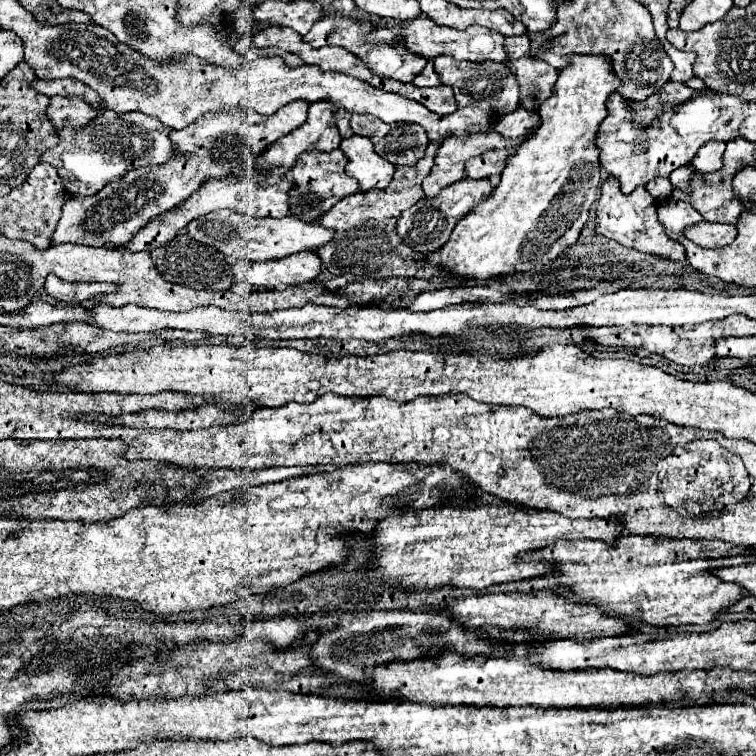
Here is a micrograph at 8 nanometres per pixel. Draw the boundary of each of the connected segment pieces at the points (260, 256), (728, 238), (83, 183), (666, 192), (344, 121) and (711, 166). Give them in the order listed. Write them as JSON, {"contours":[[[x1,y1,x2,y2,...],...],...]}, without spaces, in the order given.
{"contours":[[[215,210,197,220,191,220,187,224,187,234,203,244,209,244,221,250,225,256,231,256,237,260,243,258,251,262,269,262,269,260,281,260,299,252,313,252,319,246,325,246,327,242,333,240,333,230,323,228,319,224,303,222,293,216,255,218,255,216,237,214,233,210]],[[701,222,697,226,691,226,685,230,685,236,689,236,695,244,703,248,721,248,735,240,737,230,731,224,713,224,713,222]],[[103,110,99,112,85,130,73,130,67,126,59,134,59,146,45,150,41,154,41,162,51,164,67,192,91,196,97,194,107,182,113,182,125,176,133,168,165,164,169,162,177,150,169,138,171,130,157,122,157,118,149,118,141,112,113,112]],[[653,178,649,184,647,184,647,192,655,198,655,200,665,200,671,196,671,190,673,190,673,184,669,178]],[[339,108,339,110,333,114,333,118,335,118,335,124,337,124,337,128,339,128,341,136,343,136,343,138,349,138,349,136,353,134,353,132,351,132,351,128,349,128,349,118,351,118,351,114]],[[710,141,701,146,691,164,701,173,715,172,722,167,722,157,726,144,720,141]]]}

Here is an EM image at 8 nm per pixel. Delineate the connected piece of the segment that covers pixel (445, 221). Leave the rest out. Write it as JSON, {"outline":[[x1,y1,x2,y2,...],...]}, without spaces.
{"outline":[[463,178,459,182,453,182,447,188,443,188,435,198,423,198,415,206,405,210,405,214,401,214,401,220,397,220,397,234,415,252,429,254,429,252,437,250,439,246,443,246,449,240,449,234,457,226,457,222,465,214,469,214,477,204,481,204,485,198,489,198,491,192,493,192,493,188,487,180]]}

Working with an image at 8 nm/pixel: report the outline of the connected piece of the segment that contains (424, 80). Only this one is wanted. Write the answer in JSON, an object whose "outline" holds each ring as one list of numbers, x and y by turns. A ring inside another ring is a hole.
{"outline":[[427,62,427,66,421,70,421,74,417,74,413,78,413,84,415,86,439,86,441,84,439,78,437,78,437,74,435,74,435,70,433,70,431,62]]}

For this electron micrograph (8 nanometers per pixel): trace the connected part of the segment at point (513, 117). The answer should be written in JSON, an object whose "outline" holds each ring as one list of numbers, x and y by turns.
{"outline":[[517,108,511,114,505,114,497,124,495,130,505,136,505,138,529,138,531,132,535,132,533,128,541,122,537,110,525,110,525,108]]}

